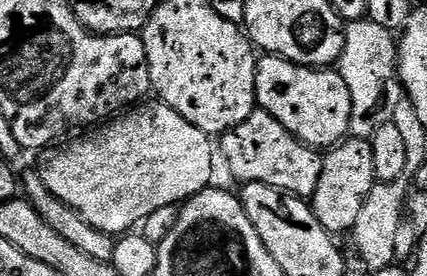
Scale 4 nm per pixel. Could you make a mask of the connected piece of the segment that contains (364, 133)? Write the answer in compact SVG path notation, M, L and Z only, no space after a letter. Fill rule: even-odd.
M368 18L346 25L344 50L337 68L347 81L351 94L352 118L349 128L354 138L370 139L383 123L392 121L394 110L403 96L397 71L397 47L394 33Z

